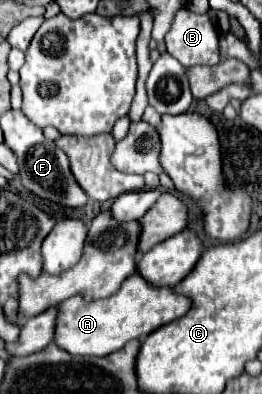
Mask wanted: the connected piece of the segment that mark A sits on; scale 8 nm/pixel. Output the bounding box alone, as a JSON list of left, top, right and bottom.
[54,273,190,357]

